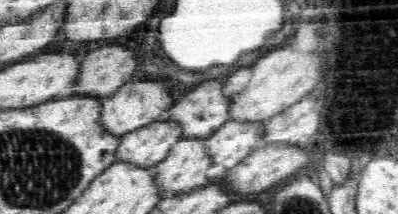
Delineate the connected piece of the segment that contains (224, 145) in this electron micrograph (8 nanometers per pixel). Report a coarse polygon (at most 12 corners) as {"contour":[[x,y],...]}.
{"contour":[[225,122],[203,141],[211,166],[235,168],[263,123]]}

